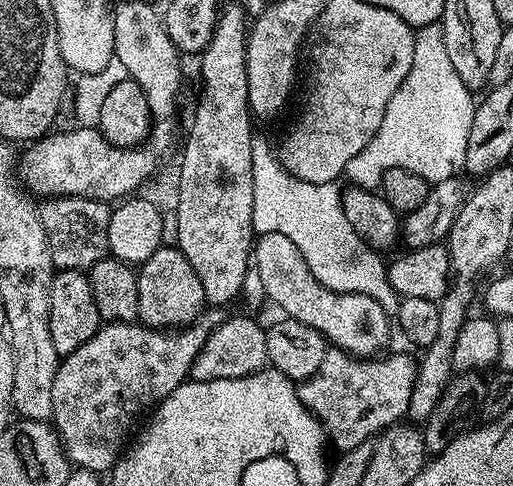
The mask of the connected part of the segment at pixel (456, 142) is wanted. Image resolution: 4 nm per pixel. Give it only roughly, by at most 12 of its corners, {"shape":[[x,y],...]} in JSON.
{"shape":[[443,27],[415,30],[413,68],[377,136],[349,160],[432,184],[464,169],[476,99],[447,66]]}

